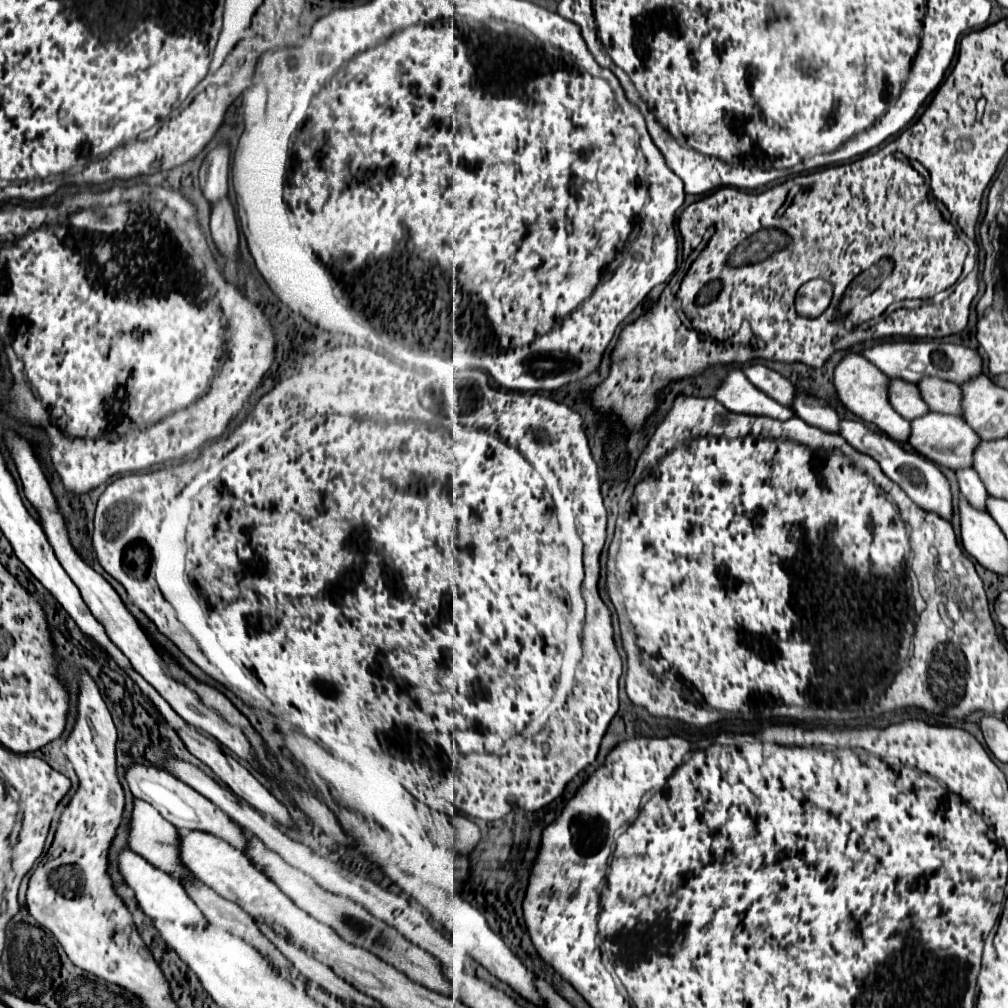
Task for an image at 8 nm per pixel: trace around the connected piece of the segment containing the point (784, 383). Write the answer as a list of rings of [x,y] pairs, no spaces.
[[[744,364],[742,366],[744,376],[762,392],[766,392],[770,398],[778,400],[784,406],[792,404],[792,396],[794,396],[794,386],[790,384],[788,378],[784,378],[782,374],[762,366],[762,364]]]

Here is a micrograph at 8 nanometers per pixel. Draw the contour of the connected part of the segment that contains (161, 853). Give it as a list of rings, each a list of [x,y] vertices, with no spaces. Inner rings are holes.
[[[134,798],[134,810],[132,810],[132,818],[130,818],[130,826],[128,826],[128,846],[140,854],[142,858],[146,858],[150,864],[154,864],[156,868],[168,872],[170,876],[180,878],[182,872],[182,862],[178,858],[178,830],[160,816],[160,812],[150,806],[144,800]]]

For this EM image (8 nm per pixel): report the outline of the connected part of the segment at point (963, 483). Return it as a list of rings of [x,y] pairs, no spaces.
[[[960,468],[960,470],[956,470],[956,480],[958,480],[958,486],[960,486],[962,496],[964,496],[974,508],[986,510],[988,492],[986,492],[982,480],[978,478],[978,474],[974,472],[974,468]]]

